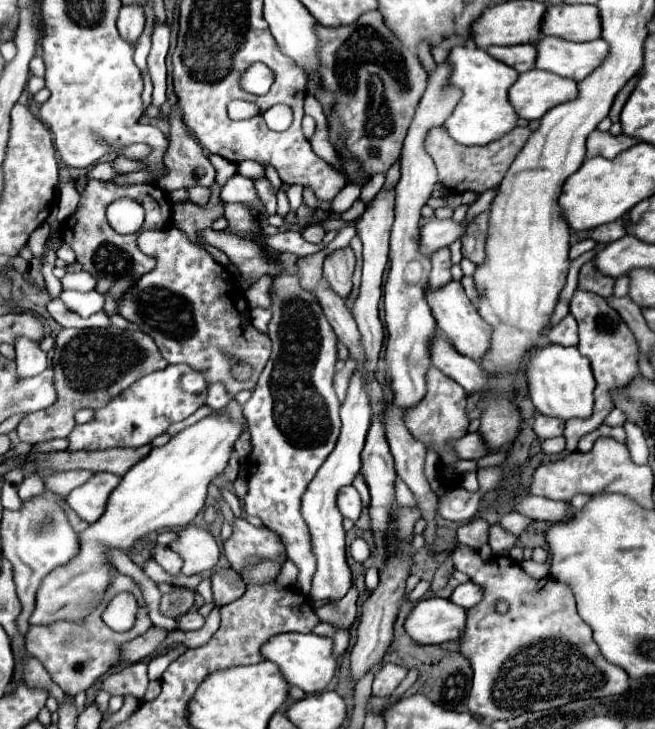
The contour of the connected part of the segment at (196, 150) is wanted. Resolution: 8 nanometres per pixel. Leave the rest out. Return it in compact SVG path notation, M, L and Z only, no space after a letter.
M174 105L174 107L172 107L172 111L170 111L170 115L168 115L168 123L170 123L170 147L168 147L166 157L164 157L164 163L166 163L168 173L158 181L158 187L164 189L166 193L172 193L172 191L184 189L184 187L194 187L194 185L210 187L212 181L216 179L214 167L212 167L212 163L208 161L208 157L202 153L200 143L188 133L188 129L186 129L186 125L184 125L184 119L182 119L182 109L180 109L180 105Z

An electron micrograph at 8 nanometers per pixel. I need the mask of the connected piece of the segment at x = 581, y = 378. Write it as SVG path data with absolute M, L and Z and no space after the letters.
M544 345L536 349L534 357L524 369L528 379L530 399L540 415L558 417L562 421L580 417L588 419L594 407L594 375L590 371L590 361L580 355L576 347L562 347L562 345Z

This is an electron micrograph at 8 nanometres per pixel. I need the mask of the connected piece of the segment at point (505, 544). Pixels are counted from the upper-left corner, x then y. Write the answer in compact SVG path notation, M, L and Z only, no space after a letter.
M492 525L492 527L488 529L488 545L490 545L490 549L492 549L496 555L498 555L500 551L512 549L514 543L516 543L516 535L506 533L500 525Z

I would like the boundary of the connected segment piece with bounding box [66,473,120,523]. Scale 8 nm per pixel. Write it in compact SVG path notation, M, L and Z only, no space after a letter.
M96 473L84 485L76 487L66 501L80 519L84 519L86 523L94 523L104 513L106 501L118 483L120 477L112 473Z

